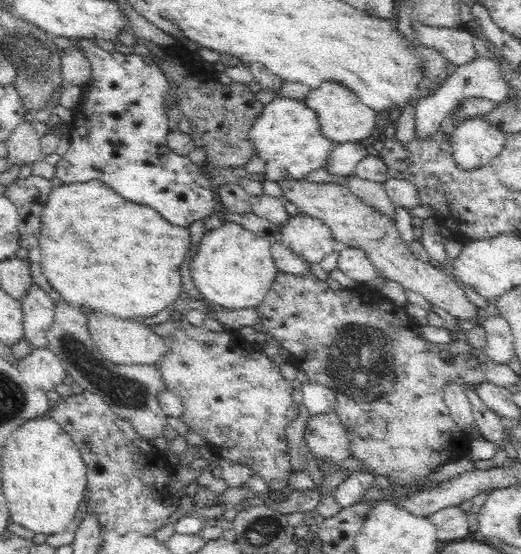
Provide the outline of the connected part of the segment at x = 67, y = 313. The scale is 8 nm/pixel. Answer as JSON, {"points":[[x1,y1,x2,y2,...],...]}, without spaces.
{"points":[[61,300,55,302,54,322,45,330,47,349,61,361,67,373,73,376,77,384,84,388,85,393,100,396,105,404,117,415,127,421,133,431,149,442,162,436,167,426,167,415,163,413,157,394,165,390,165,383,159,371,153,365,119,366,103,359,99,349,93,345,89,331,88,319,75,305]]}

